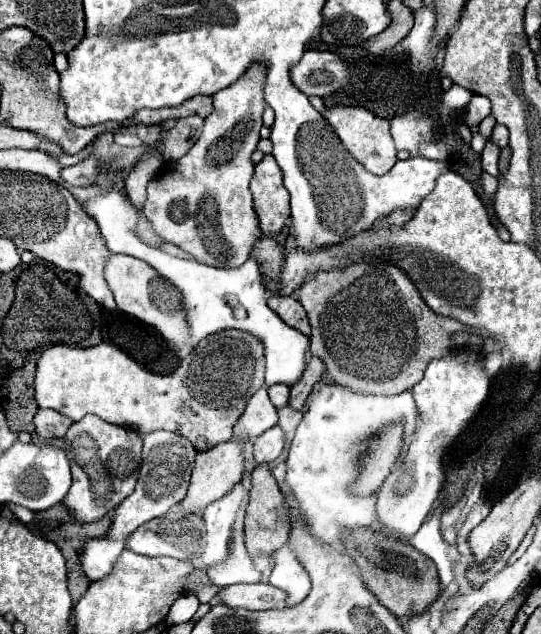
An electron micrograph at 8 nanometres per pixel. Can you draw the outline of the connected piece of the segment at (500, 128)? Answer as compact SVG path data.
M495 125L493 129L493 135L491 135L491 141L495 141L499 147L505 147L507 141L509 141L509 131L505 125Z

